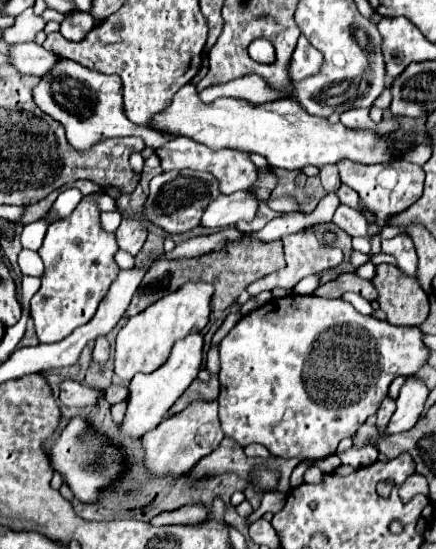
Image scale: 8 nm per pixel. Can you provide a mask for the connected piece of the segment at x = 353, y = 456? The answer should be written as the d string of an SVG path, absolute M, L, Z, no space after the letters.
M365 445L361 449L351 447L345 453L335 453L335 455L341 459L341 465L351 465L355 469L365 467L365 465L371 465L371 463L377 461L377 449L371 447L371 445Z

